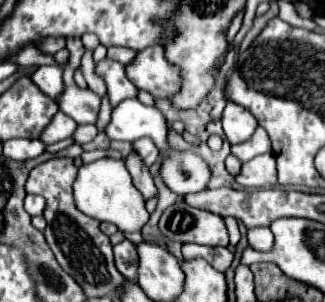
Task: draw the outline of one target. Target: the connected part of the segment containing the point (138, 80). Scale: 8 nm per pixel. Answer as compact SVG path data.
M160 46L138 52L134 62L126 66L126 76L136 88L150 92L154 98L170 98L180 88L180 72L164 58Z

